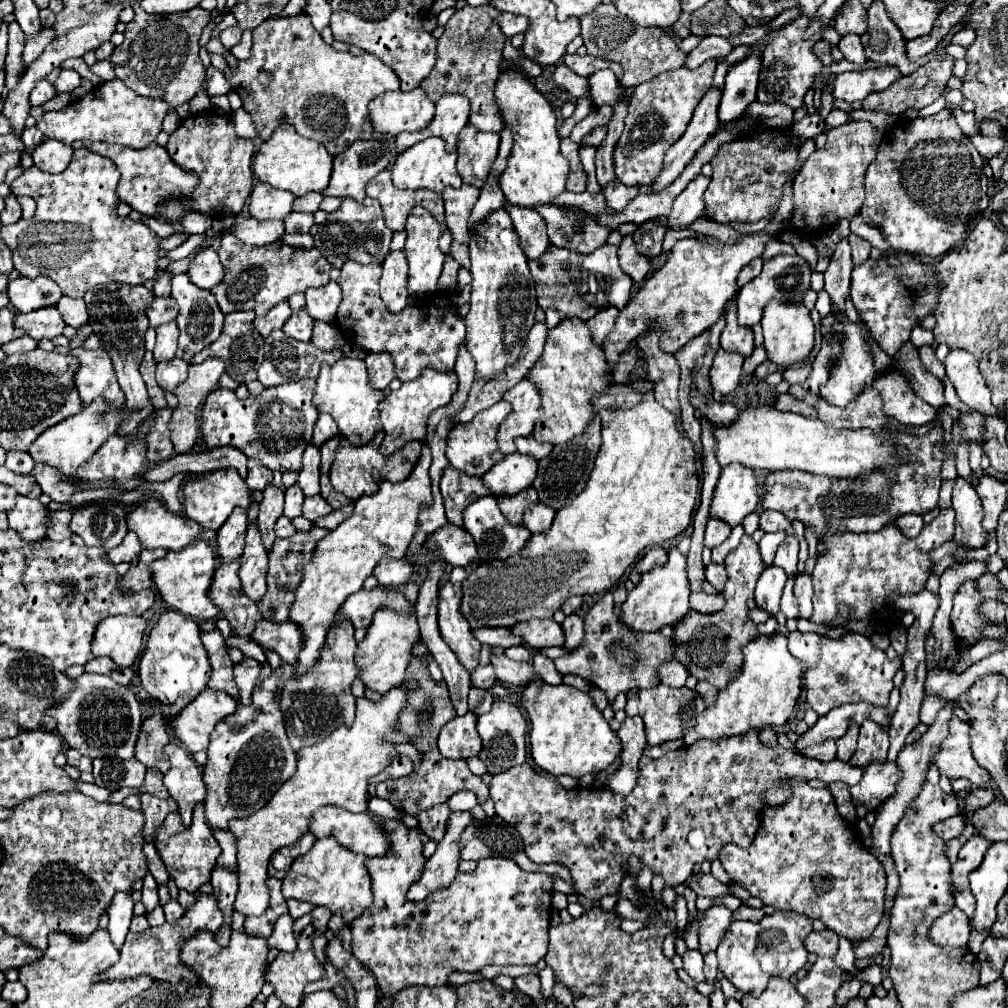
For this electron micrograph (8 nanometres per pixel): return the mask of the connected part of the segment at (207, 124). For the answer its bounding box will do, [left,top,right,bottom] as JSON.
[166,112,254,216]

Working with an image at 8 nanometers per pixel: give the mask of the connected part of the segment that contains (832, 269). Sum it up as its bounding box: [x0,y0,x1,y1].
[824,238,854,314]

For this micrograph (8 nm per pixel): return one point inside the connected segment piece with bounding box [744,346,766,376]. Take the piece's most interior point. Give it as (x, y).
(758, 356)

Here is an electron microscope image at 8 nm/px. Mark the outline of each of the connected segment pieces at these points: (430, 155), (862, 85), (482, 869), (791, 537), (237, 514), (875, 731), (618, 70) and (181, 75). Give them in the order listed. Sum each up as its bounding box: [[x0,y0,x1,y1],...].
[[392,138,462,192],[834,66,900,104],[352,820,552,998],[774,534,798,576],[218,508,248,562],[848,720,888,768],[564,54,623,79],[112,4,212,108]]

